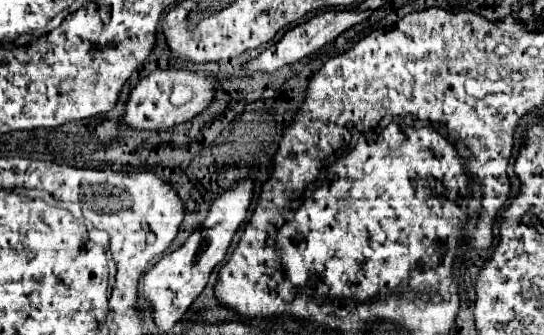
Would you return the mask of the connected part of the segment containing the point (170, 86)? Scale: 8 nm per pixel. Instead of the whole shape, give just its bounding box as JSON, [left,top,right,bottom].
[122,70,214,130]

